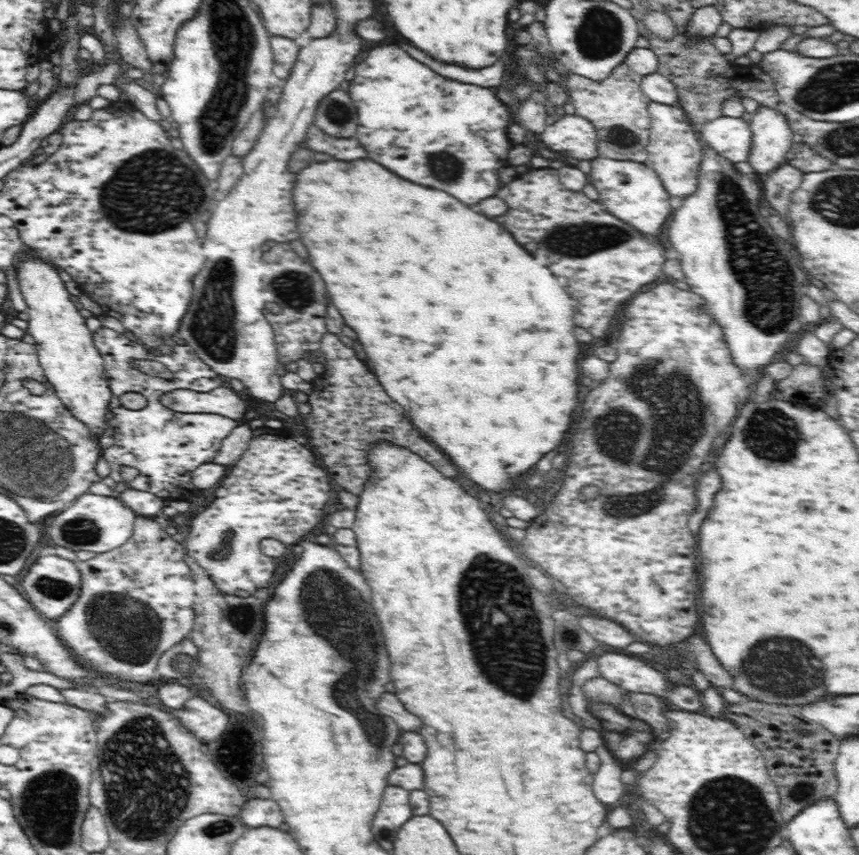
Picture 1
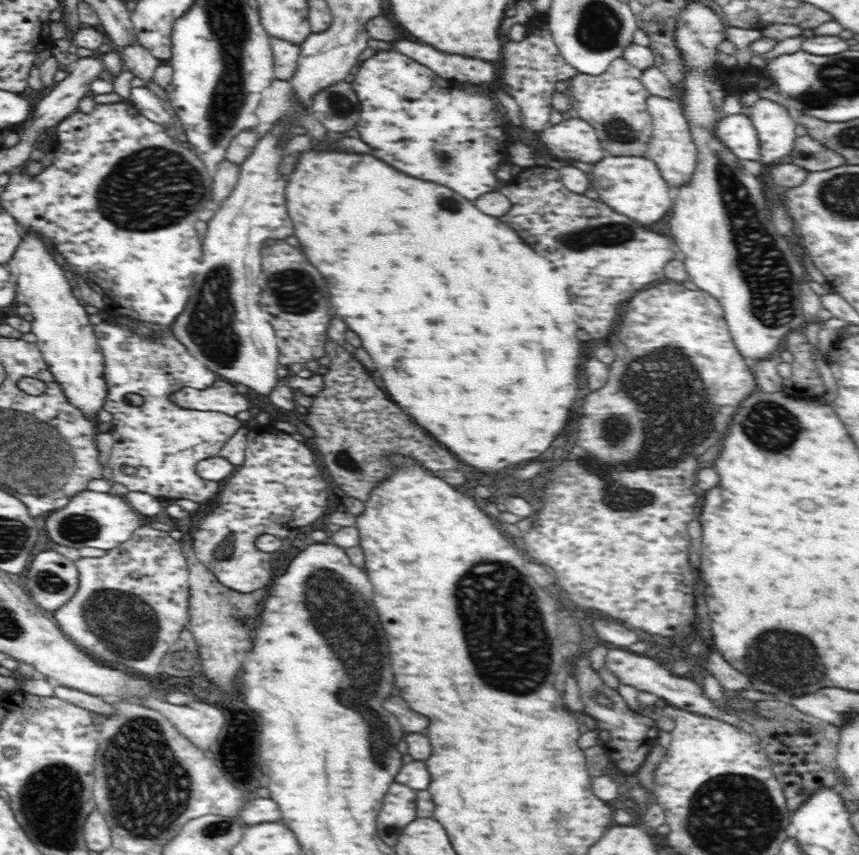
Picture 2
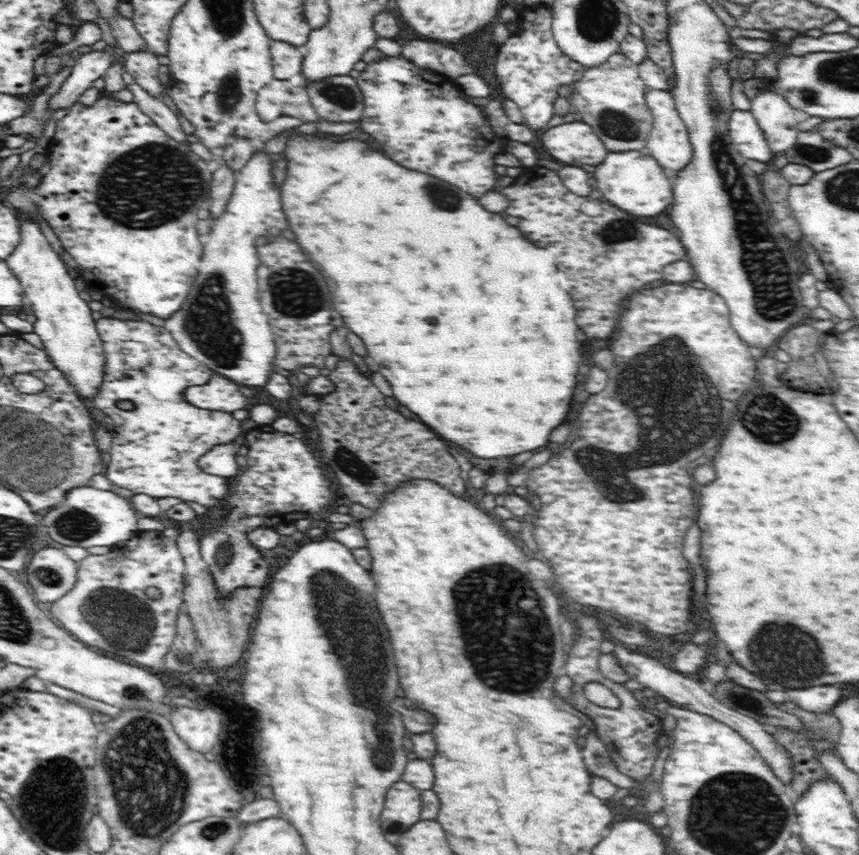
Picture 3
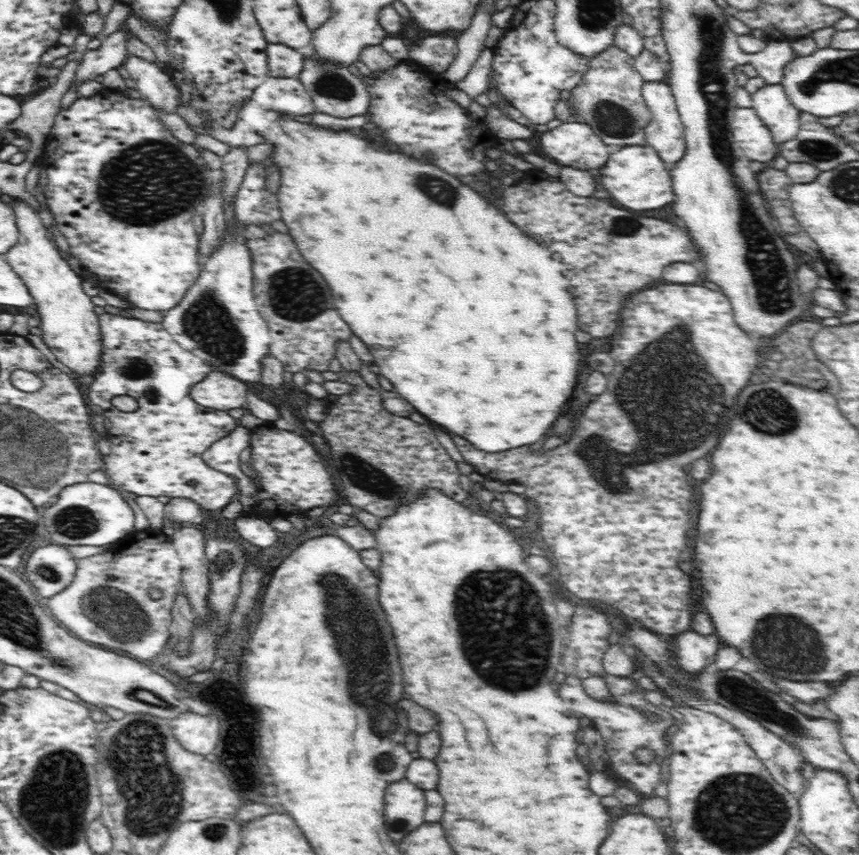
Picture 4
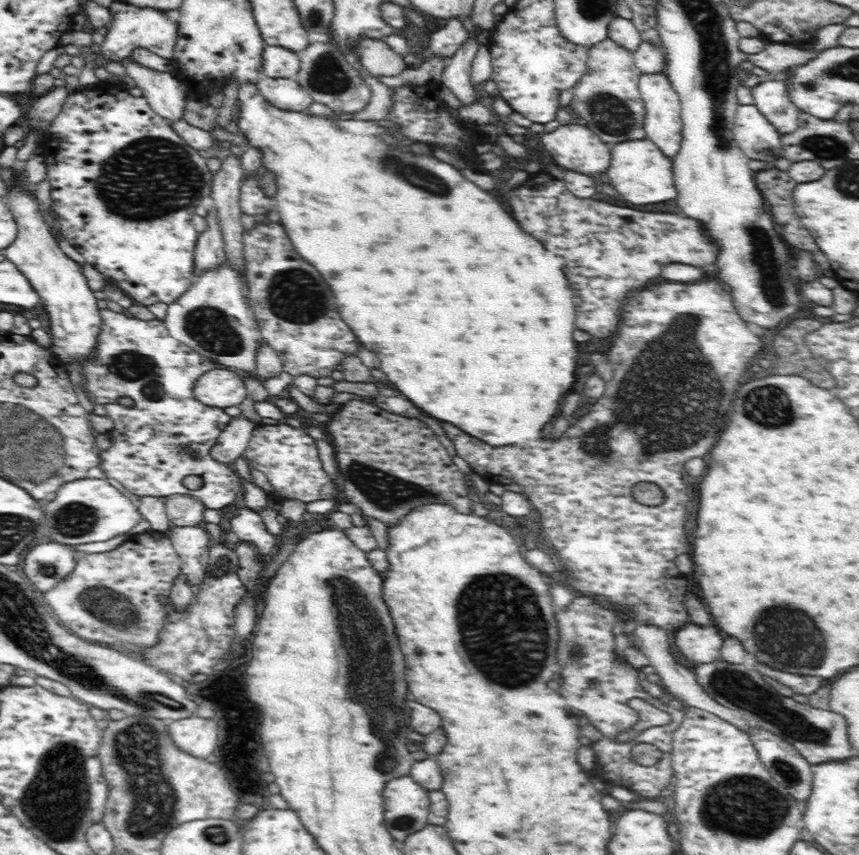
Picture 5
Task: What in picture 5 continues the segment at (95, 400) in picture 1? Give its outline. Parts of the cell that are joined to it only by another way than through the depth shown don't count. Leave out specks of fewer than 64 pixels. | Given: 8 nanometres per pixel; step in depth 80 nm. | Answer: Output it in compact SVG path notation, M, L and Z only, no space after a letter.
M20 171L3 198L17 224L17 237L5 248L4 254L26 275L48 310L50 337L53 341L50 352L59 362L90 362L103 326L98 299L88 287L82 266L60 249L52 231L52 223L34 195L35 185L26 177L26 171Z

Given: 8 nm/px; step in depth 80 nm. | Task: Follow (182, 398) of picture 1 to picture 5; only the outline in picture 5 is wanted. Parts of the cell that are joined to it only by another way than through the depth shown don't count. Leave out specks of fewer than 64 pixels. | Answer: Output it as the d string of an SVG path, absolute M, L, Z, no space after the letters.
M217 366L198 378L194 395L206 406L224 409L238 406L247 397L247 391L240 372Z

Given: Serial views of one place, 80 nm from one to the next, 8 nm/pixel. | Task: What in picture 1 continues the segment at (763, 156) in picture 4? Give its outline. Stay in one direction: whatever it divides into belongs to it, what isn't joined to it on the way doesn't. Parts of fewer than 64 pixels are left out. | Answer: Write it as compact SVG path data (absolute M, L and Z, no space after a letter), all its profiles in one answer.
M722 116L697 129L702 144L710 145L732 163L746 162L752 150L752 131L742 118Z

